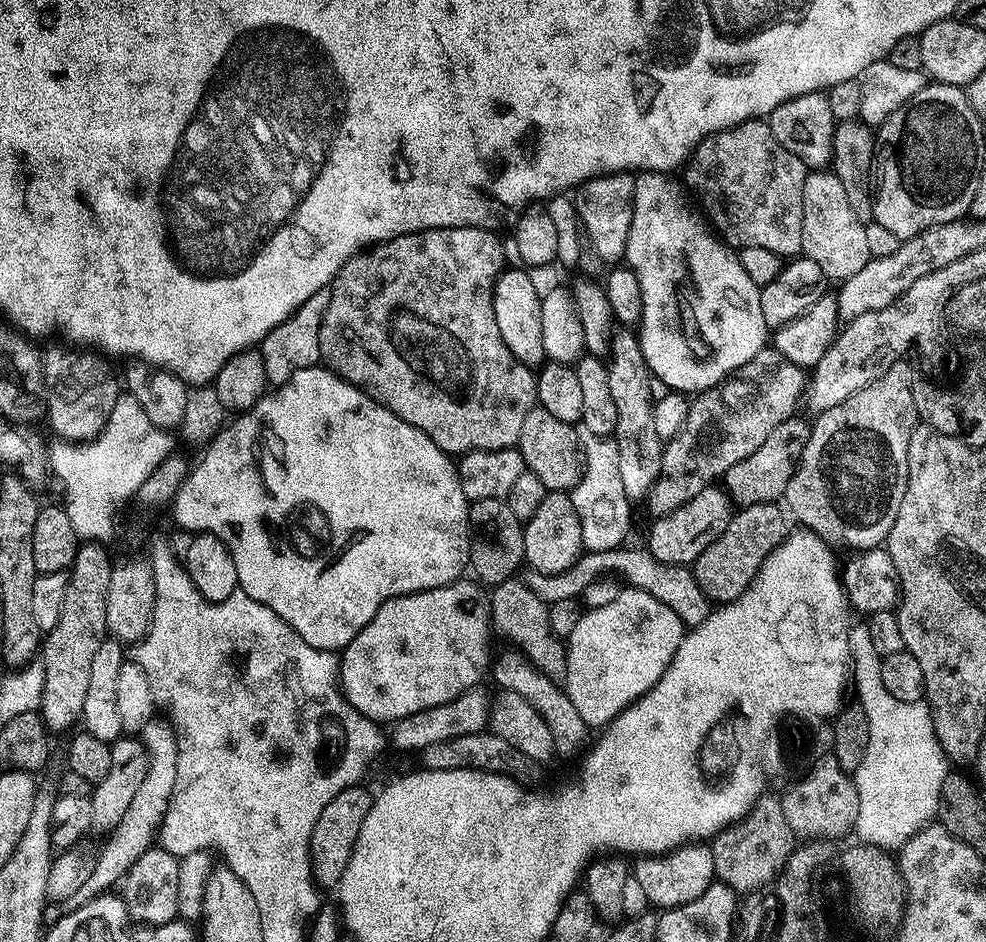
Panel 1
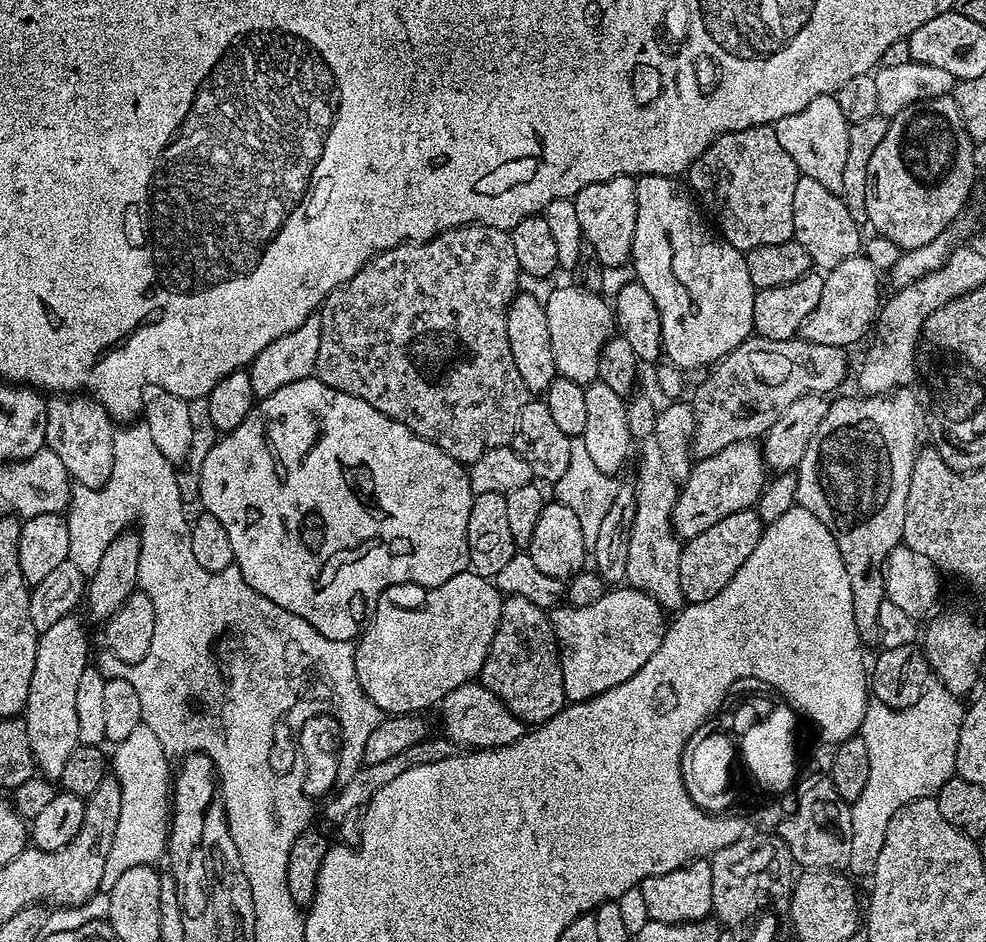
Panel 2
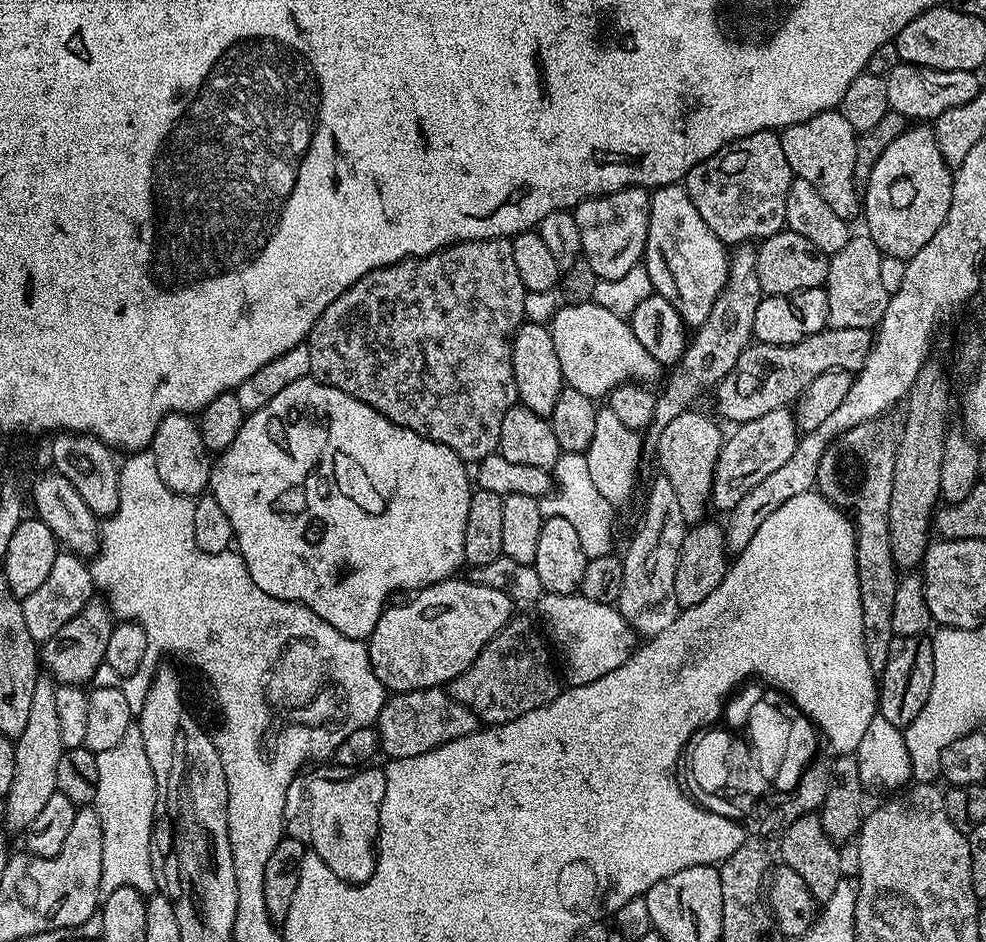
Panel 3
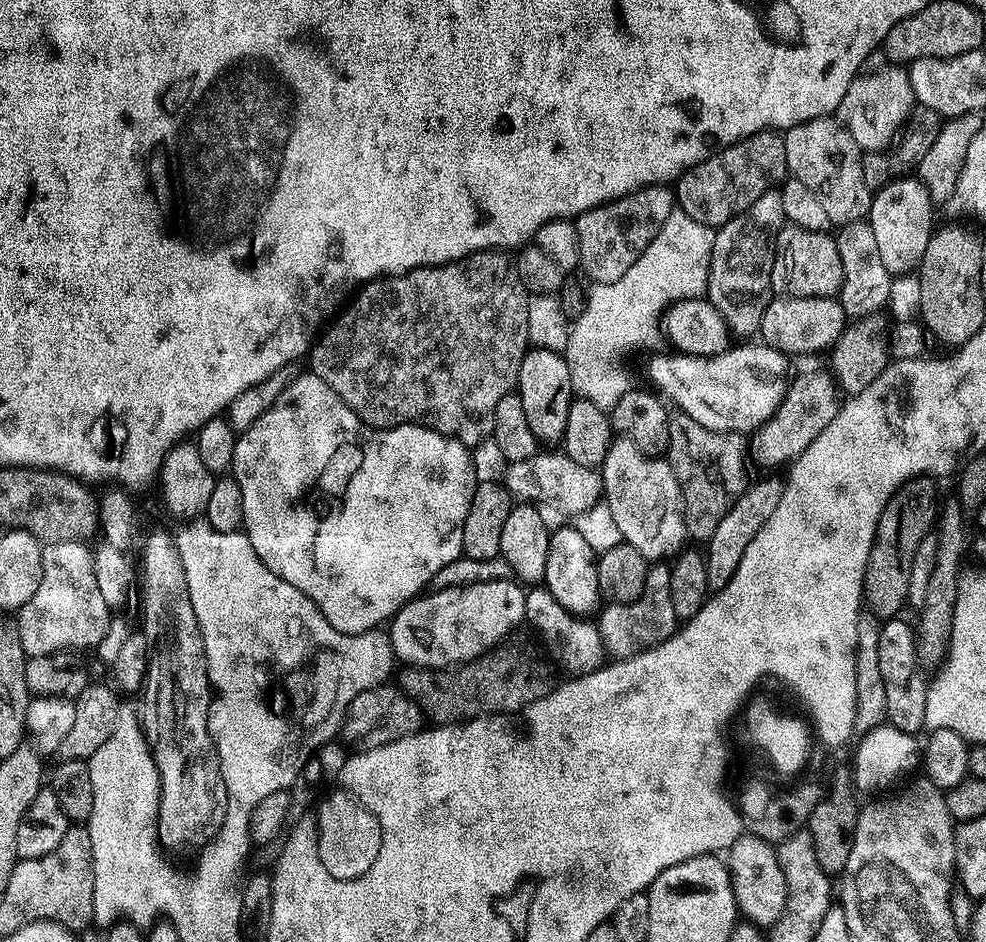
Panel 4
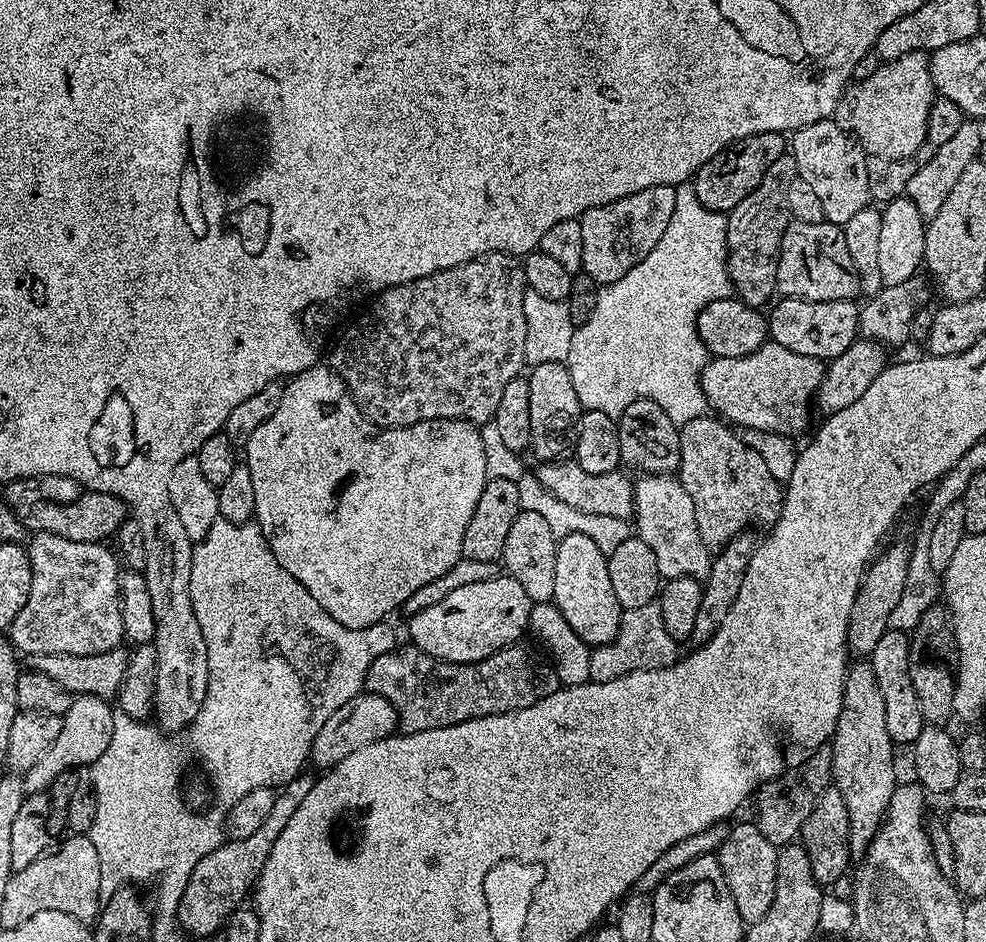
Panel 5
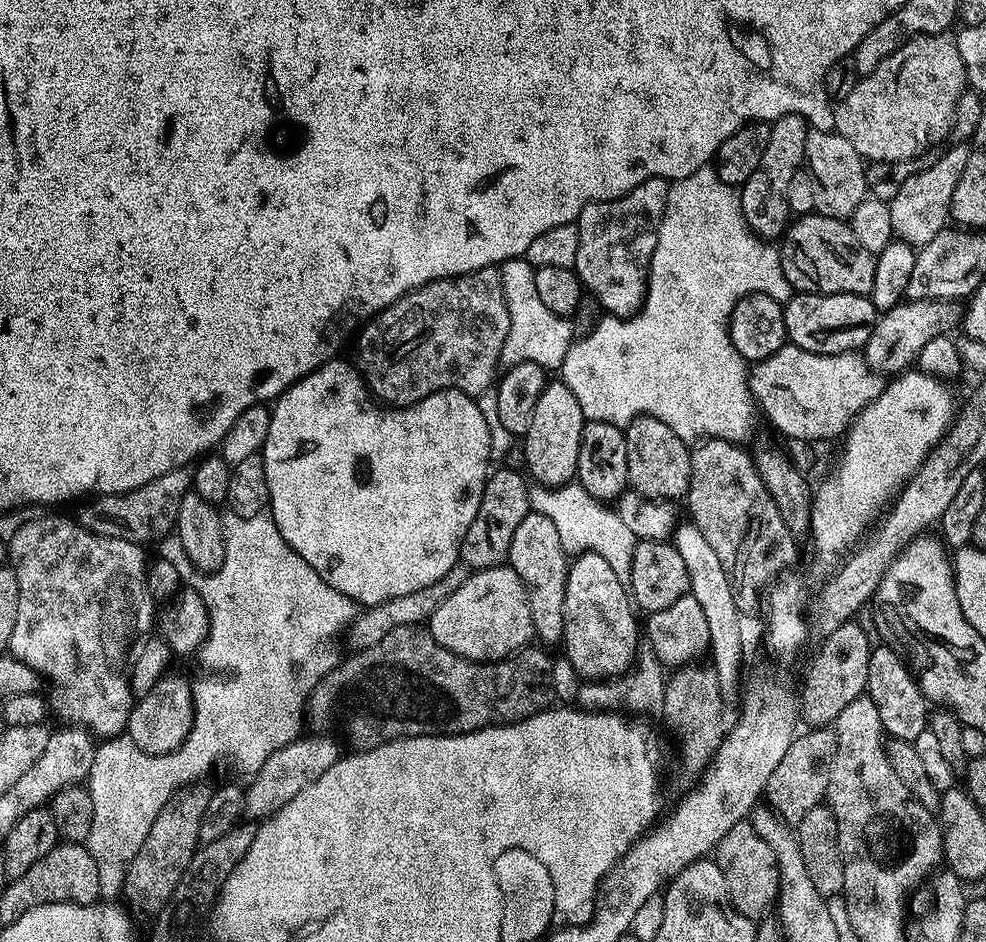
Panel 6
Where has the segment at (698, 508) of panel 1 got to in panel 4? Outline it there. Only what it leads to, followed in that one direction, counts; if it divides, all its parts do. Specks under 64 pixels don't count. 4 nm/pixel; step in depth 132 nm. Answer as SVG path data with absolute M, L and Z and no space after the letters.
M804 372L796 381L789 383L784 390L784 397L778 406L778 410L765 421L760 428L751 433L750 436L750 460L762 467L768 468L764 470L776 470L779 464L787 465L789 462L801 456L811 443L813 443L820 432L825 430L826 426L830 426L830 422L835 418L837 412L840 411L841 401L836 400L837 385L831 380L829 373L824 372Z

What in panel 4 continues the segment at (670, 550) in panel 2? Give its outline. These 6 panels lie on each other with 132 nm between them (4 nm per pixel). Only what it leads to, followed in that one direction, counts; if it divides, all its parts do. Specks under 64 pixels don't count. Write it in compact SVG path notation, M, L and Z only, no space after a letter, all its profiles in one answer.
M653 563L646 574L646 584L640 597L634 602L626 602L625 604L608 602L599 609L600 636L604 639L605 649L613 657L633 656L644 652L647 648L657 648L663 640L668 640L675 634L678 621L674 614L674 602L670 590L671 573L671 567L667 563Z

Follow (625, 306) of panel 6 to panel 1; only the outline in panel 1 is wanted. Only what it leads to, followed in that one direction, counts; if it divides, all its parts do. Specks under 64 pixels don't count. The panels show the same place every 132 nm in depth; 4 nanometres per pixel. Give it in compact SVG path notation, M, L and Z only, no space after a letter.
M614 172L607 176L595 176L581 184L574 192L576 216L580 219L583 235L590 243L591 251L602 258L605 265L616 266L624 260L626 242L632 221L632 203L636 181L631 172Z

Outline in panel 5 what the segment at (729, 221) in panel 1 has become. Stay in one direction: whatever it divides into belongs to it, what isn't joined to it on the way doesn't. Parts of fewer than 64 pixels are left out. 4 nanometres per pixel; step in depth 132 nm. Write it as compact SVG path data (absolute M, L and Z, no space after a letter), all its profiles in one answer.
M763 132L762 134L750 134L746 138L736 140L730 146L726 146L710 162L706 162L696 171L690 183L694 194L698 196L698 202L702 206L715 212L729 213L762 182L762 174L770 167L774 158L785 155L786 140L781 133Z

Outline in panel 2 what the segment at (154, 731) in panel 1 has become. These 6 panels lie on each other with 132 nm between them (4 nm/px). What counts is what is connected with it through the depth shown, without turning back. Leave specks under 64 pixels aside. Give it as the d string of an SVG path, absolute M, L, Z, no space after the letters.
M142 722L134 726L134 731L120 744L115 745L110 756L110 768L116 777L118 786L122 786L122 814L118 814L118 830L114 830L114 846L110 846L110 858L106 858L106 870L102 870L101 889L107 890L131 870L134 866L159 865L159 860L165 855L168 846L168 833L170 831L170 772L168 764L170 757L164 753L164 741Z

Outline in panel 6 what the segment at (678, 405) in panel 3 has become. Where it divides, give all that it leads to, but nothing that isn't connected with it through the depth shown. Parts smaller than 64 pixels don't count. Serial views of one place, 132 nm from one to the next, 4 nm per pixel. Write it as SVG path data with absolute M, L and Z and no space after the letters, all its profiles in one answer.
M798 112L771 121L770 142L766 142L766 150L762 150L762 162L758 162L758 170L754 170L754 174L750 174L750 178L739 189L742 214L748 228L765 241L772 242L783 237L790 224L786 189L790 187L790 178L794 178L794 174L801 171L804 164L809 131L808 121Z

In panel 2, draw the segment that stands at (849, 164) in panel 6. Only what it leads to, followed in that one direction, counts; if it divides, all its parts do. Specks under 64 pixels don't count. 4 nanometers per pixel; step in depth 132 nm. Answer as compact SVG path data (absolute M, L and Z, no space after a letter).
M835 95L816 96L798 114L775 121L778 142L782 150L794 158L794 166L801 176L814 178L826 190L839 193L842 186L842 169L846 167L846 145L848 138L848 120L838 107Z

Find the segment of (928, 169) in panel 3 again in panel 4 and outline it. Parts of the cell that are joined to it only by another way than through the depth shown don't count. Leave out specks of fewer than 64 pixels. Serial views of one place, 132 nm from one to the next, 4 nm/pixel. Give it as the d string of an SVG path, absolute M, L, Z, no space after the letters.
M915 175L904 176L901 180L889 179L883 188L875 189L872 208L866 219L874 230L878 255L882 257L888 272L908 274L919 269L927 244L934 233L932 207L934 207L932 196L928 193L923 181Z

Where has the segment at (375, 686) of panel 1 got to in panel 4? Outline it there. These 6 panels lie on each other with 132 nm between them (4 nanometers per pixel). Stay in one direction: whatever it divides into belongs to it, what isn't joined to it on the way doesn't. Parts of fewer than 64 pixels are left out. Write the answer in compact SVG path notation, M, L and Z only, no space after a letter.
M510 579L466 585L463 588L441 588L421 594L410 603L402 605L390 621L393 657L399 663L401 660L401 665L425 670L448 670L453 666L463 666L469 660L476 660L483 652L489 652L505 638L511 637L515 633L512 631L522 624L524 593L525 589L515 579Z

